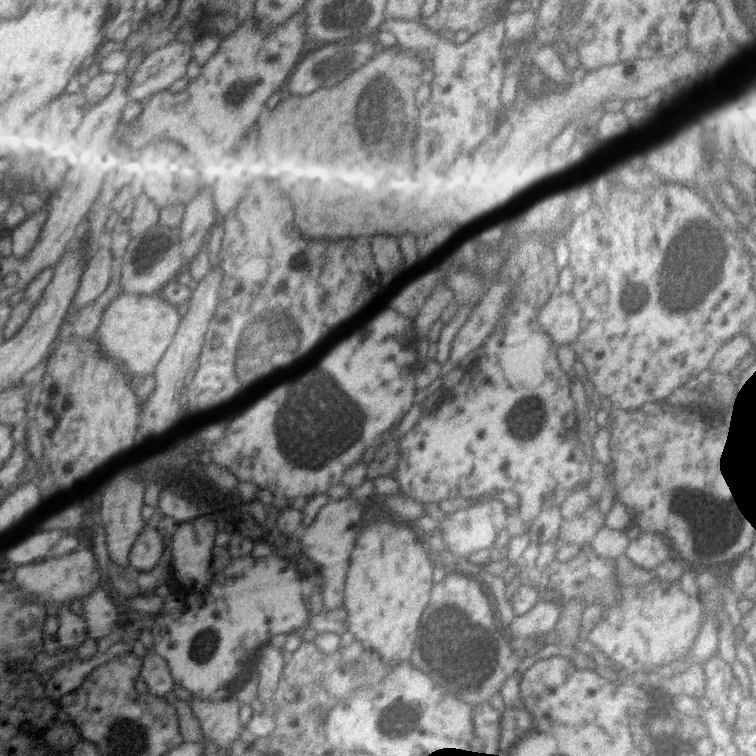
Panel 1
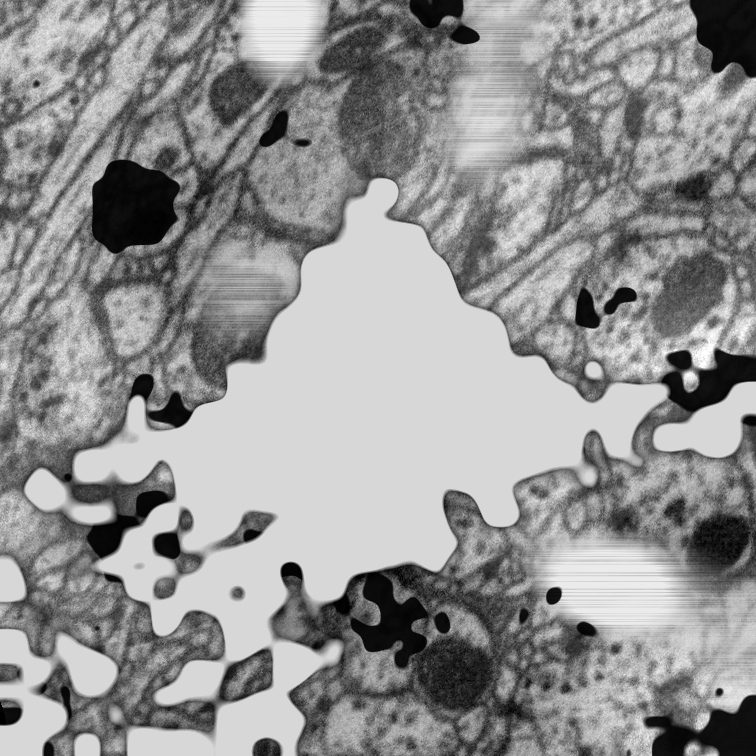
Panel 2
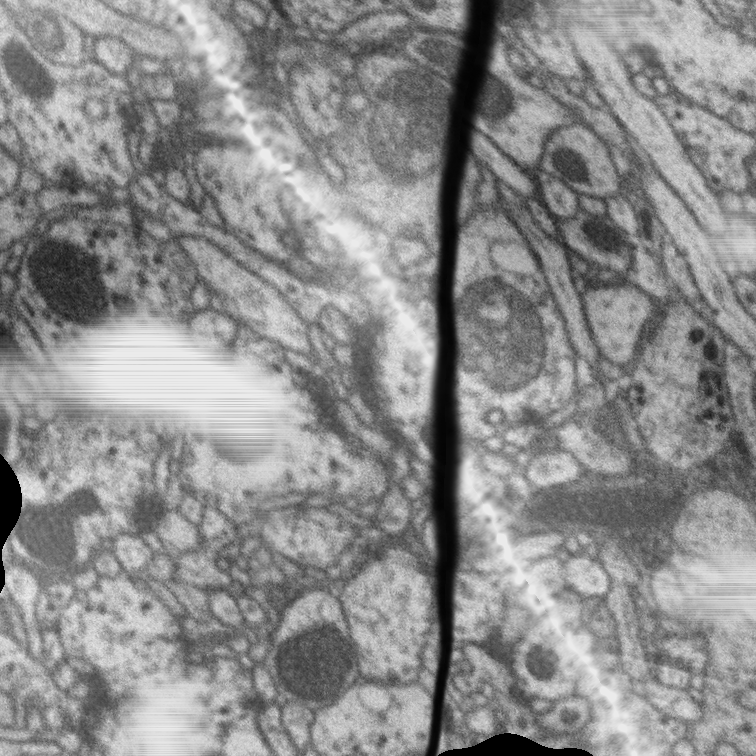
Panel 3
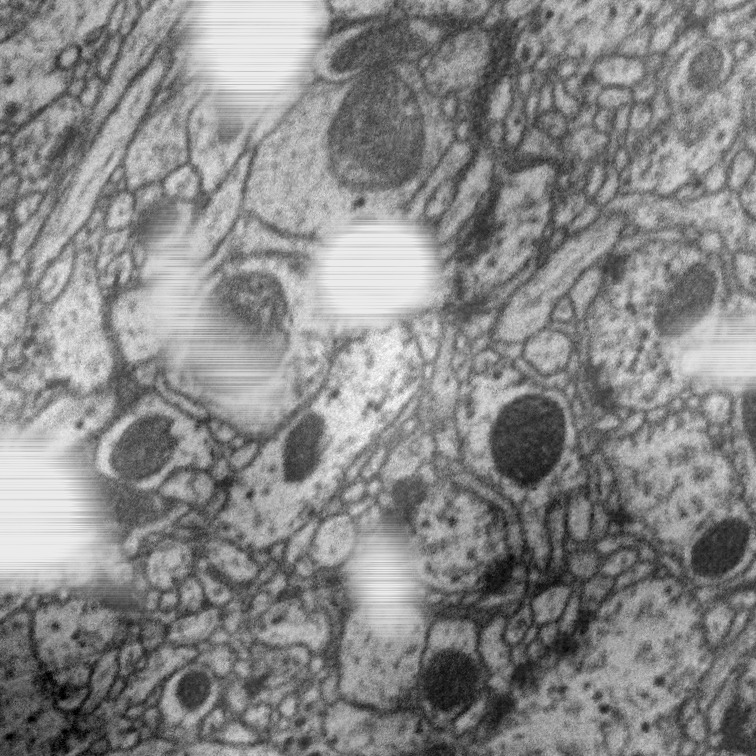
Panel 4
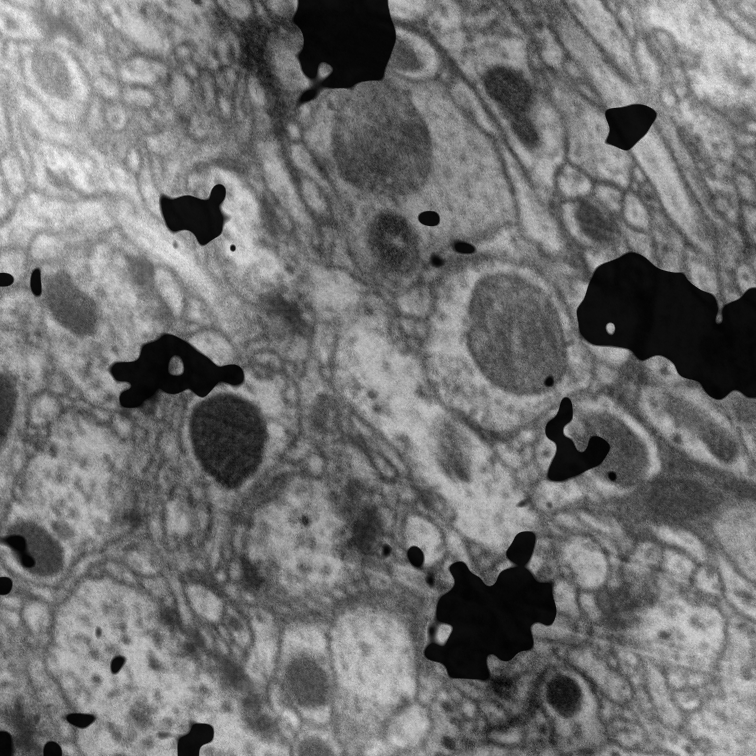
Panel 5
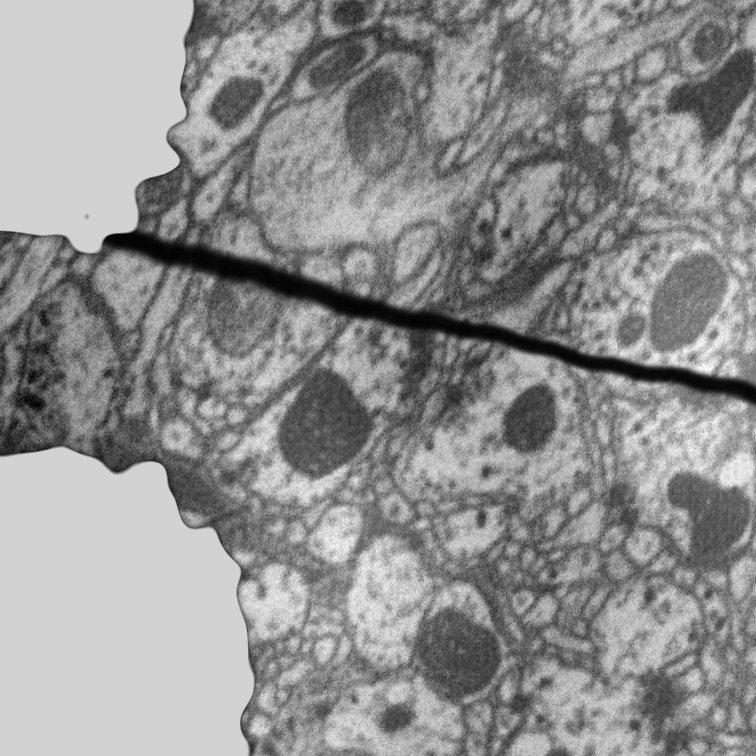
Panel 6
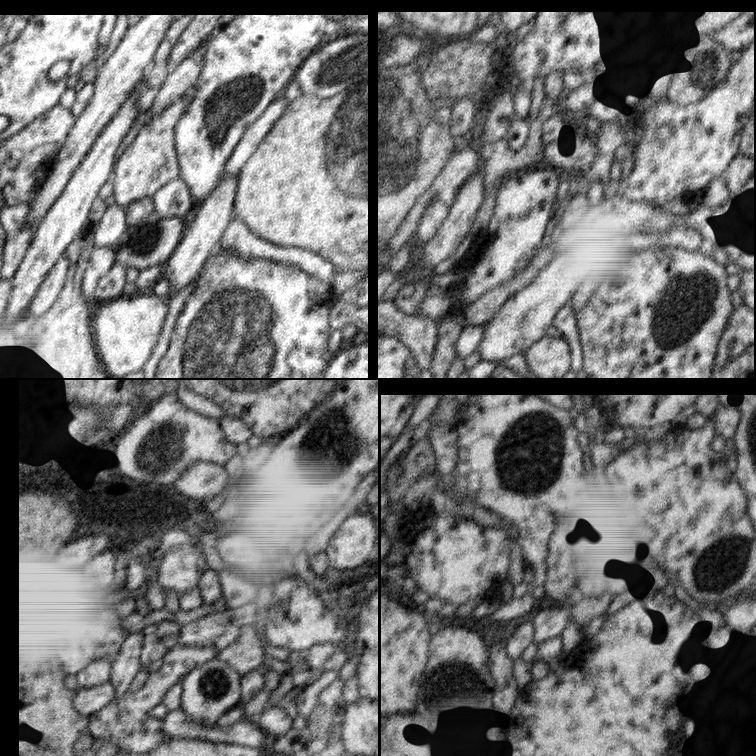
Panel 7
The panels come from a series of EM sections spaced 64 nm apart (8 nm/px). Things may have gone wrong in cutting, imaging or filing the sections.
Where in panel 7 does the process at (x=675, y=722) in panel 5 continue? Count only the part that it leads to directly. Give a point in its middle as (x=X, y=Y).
(x=126, y=666)

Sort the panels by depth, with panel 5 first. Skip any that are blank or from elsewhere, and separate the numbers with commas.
5, 4, 7, 2, 3, 6, 1

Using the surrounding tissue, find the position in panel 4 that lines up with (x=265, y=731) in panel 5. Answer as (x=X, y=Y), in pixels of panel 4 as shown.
(x=490, y=731)

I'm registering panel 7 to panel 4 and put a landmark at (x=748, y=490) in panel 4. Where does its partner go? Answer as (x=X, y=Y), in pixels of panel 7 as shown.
(x=750, y=506)

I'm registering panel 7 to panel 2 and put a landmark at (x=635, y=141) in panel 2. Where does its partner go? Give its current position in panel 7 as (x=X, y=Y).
(x=632, y=152)

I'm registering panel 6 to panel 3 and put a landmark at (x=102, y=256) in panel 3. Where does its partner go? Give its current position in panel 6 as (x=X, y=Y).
(x=655, y=275)

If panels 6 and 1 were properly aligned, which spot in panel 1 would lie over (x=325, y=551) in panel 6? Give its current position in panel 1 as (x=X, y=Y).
(x=322, y=548)

